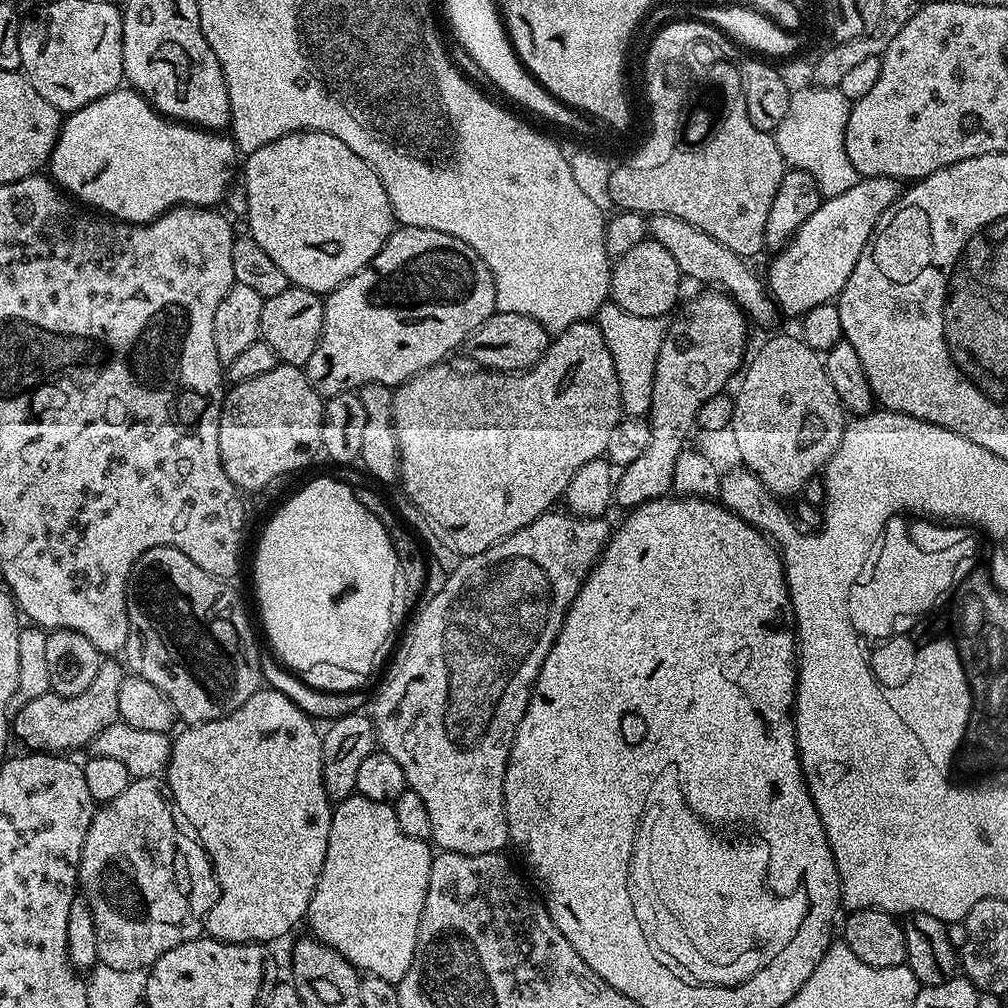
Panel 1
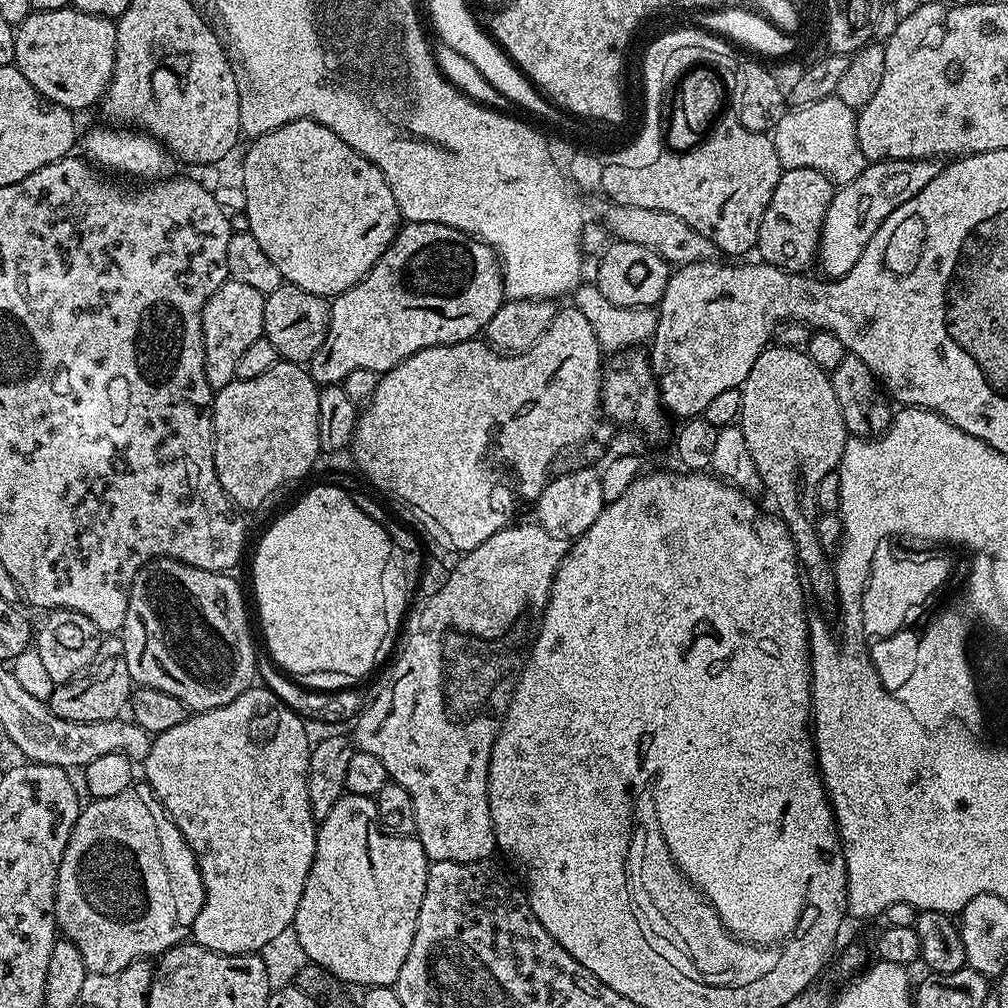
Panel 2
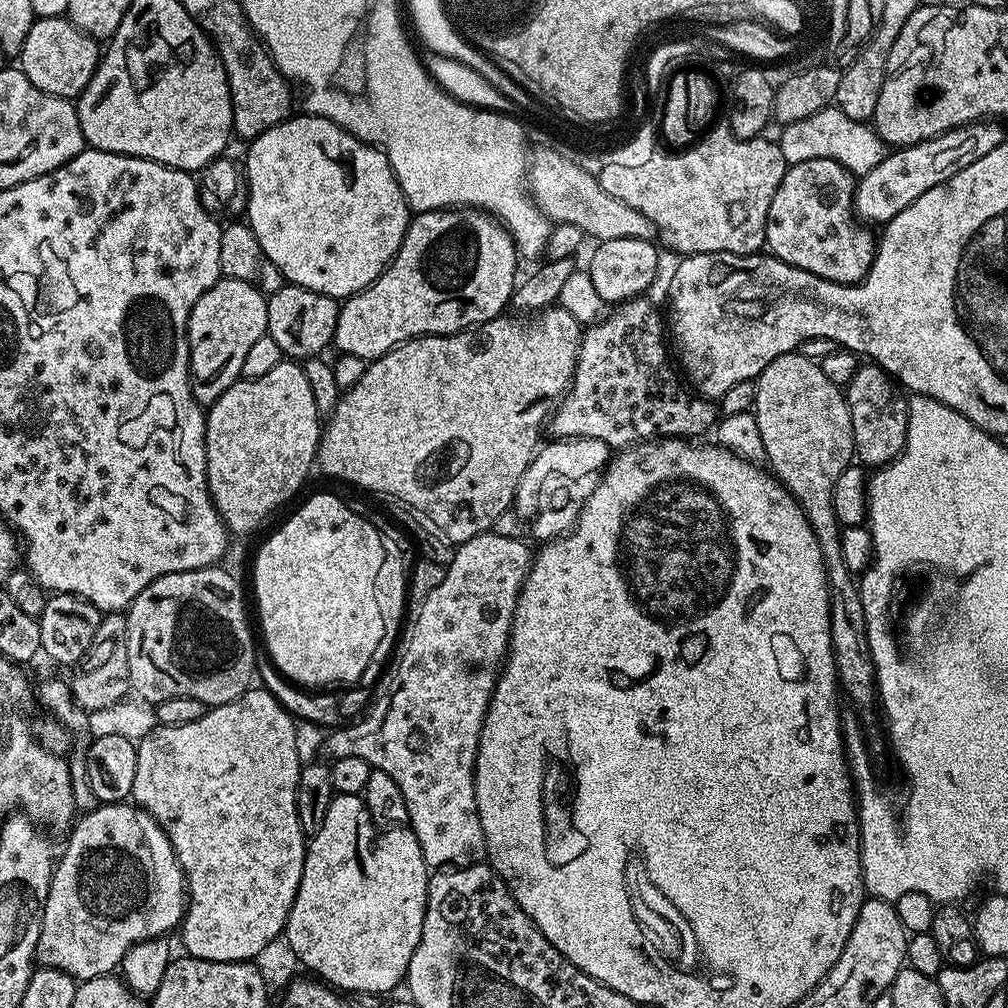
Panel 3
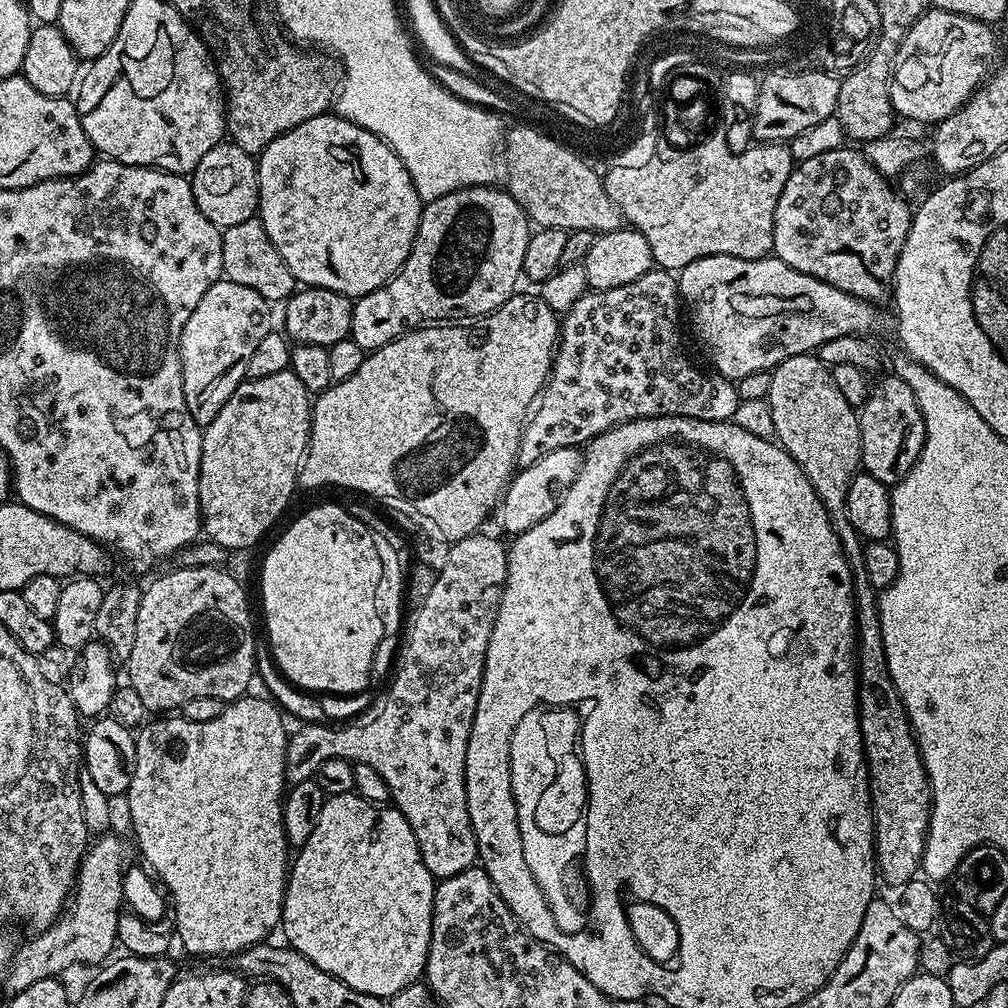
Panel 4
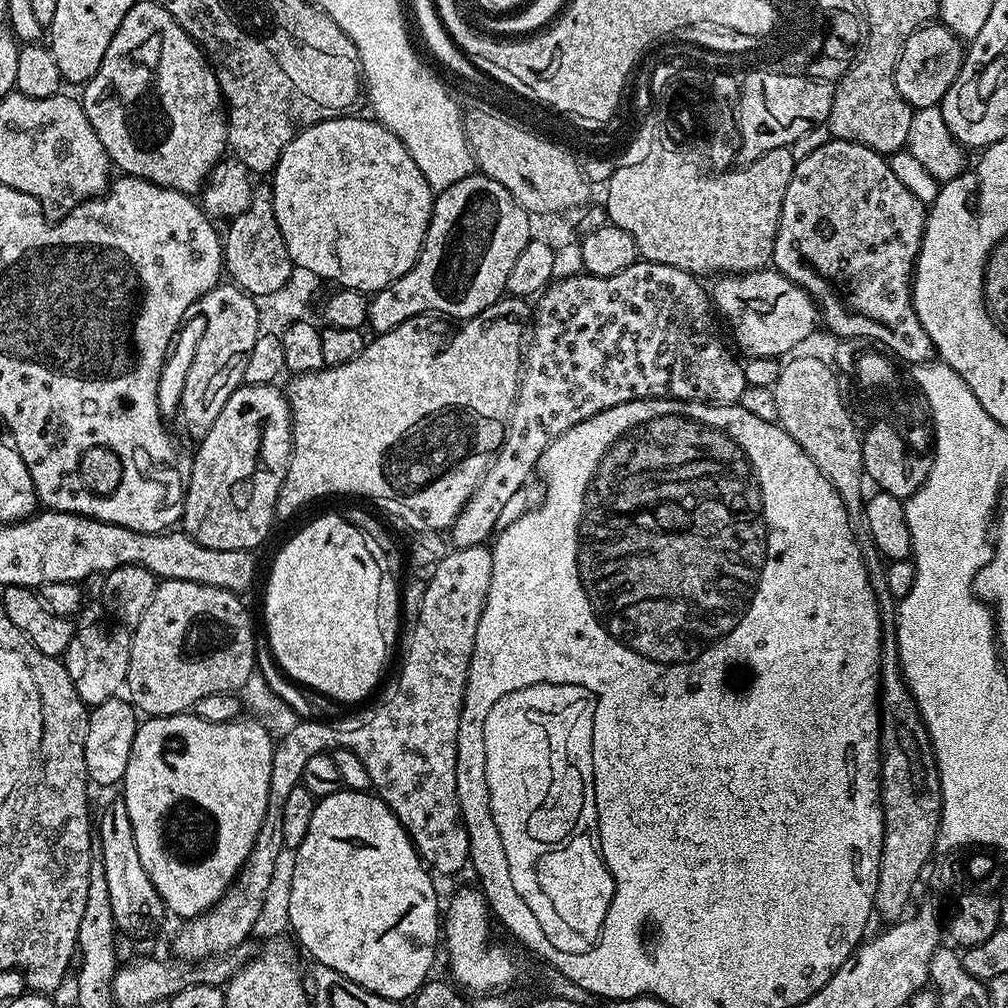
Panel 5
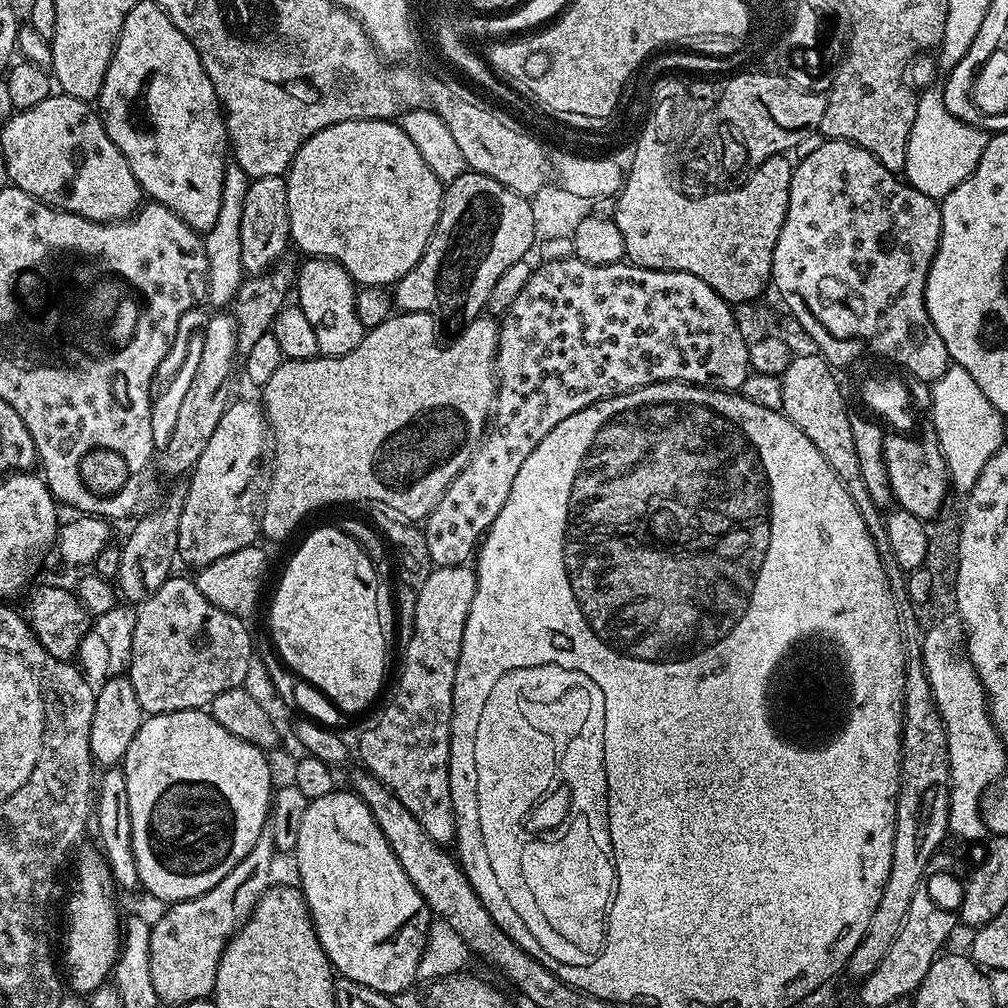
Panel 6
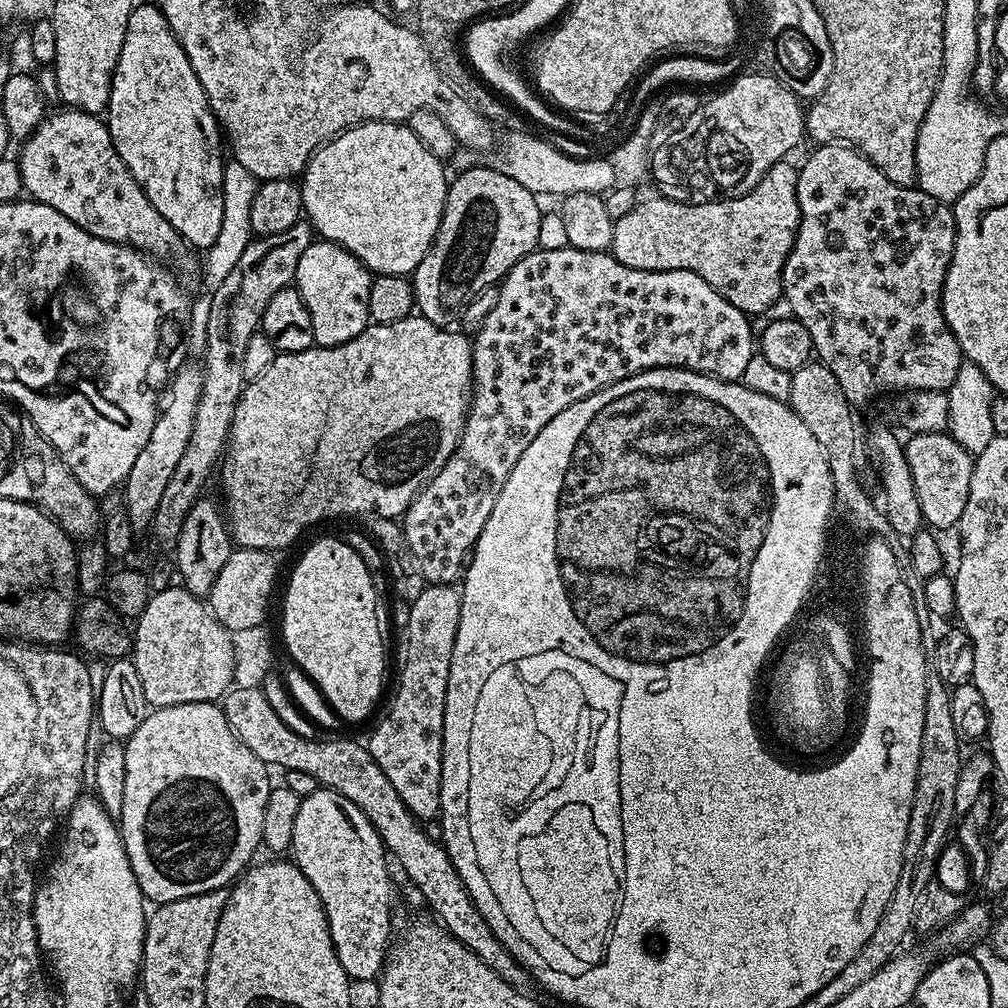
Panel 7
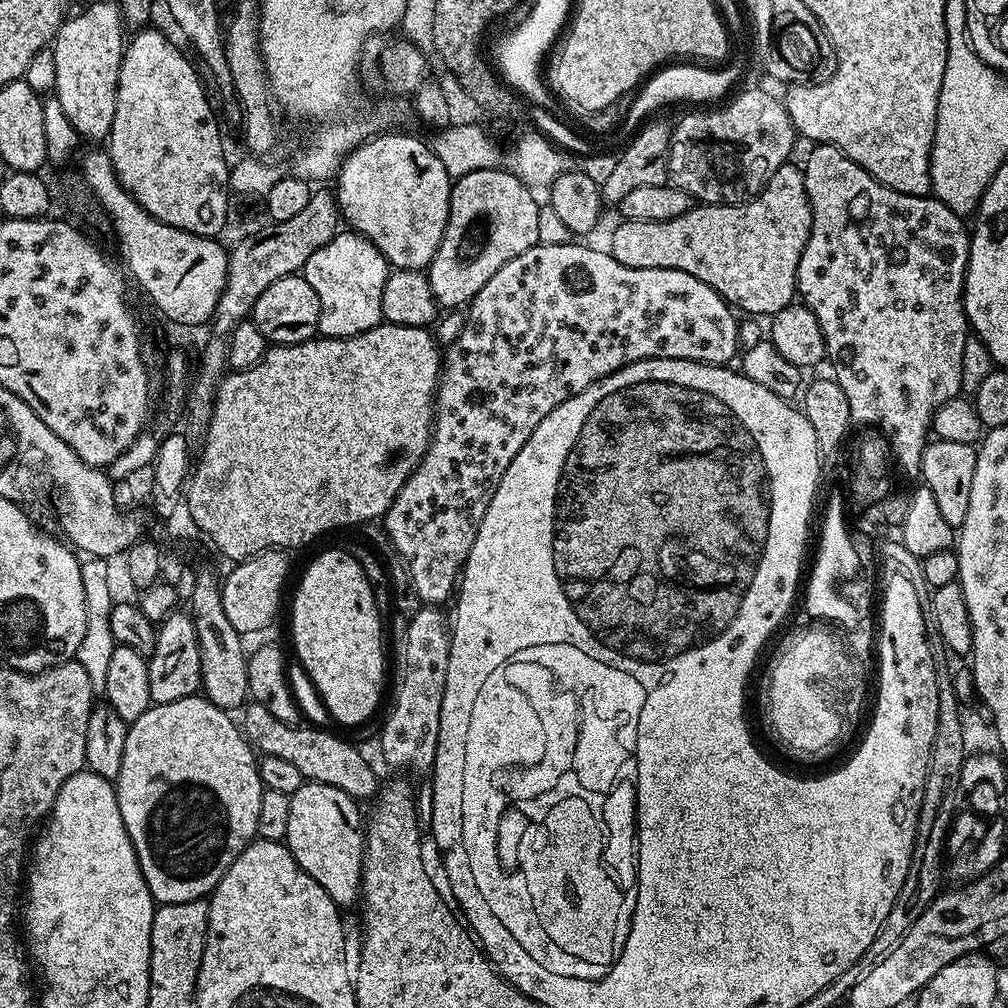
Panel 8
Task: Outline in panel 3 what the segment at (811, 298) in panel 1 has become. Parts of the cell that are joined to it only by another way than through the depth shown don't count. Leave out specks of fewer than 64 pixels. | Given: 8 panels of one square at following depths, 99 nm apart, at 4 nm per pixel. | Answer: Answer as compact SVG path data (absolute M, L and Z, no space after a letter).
M999 123L963 124L961 128L952 128L933 140L924 140L920 144L900 146L889 151L884 160L874 166L874 170L859 177L854 201L855 215L872 226L887 224L899 212L906 210L906 206L910 206L914 198L922 198L926 190L954 178L958 170L970 166L970 162L978 162L978 158L983 158L990 154L990 150L1005 143L1006 136L996 124Z

